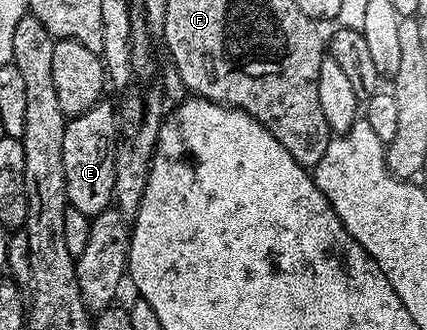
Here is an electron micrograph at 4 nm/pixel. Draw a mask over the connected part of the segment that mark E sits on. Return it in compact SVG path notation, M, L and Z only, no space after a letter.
M108 99L97 102L95 107L68 118L63 131L63 167L65 168L65 195L68 204L75 211L83 211L90 219L114 204L115 155L119 148L117 141L119 113Z

